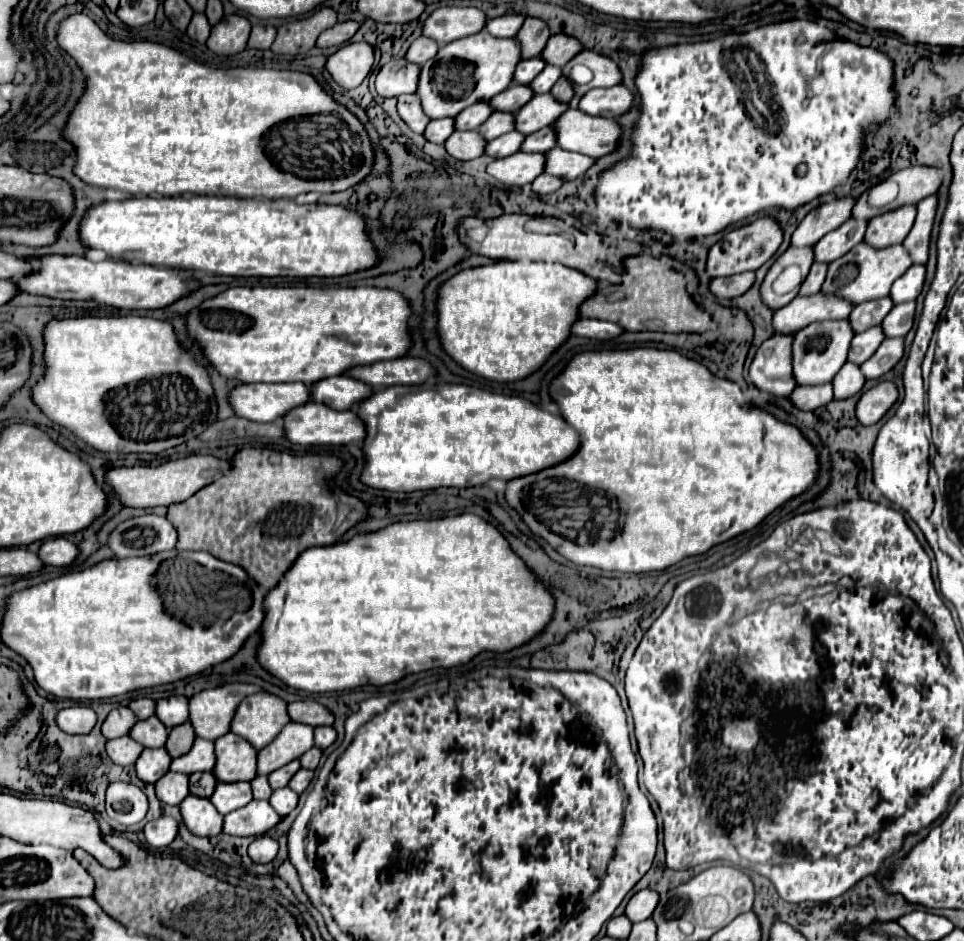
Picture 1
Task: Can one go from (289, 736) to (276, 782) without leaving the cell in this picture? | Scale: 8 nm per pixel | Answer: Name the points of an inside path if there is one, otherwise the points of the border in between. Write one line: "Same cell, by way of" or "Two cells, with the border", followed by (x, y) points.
Two cells, with the border (267, 777), (269, 774), (272, 774), (275, 770), (281, 768), (281, 766), (285, 766), (285, 764), (288, 764), (293, 760), (299, 759)

